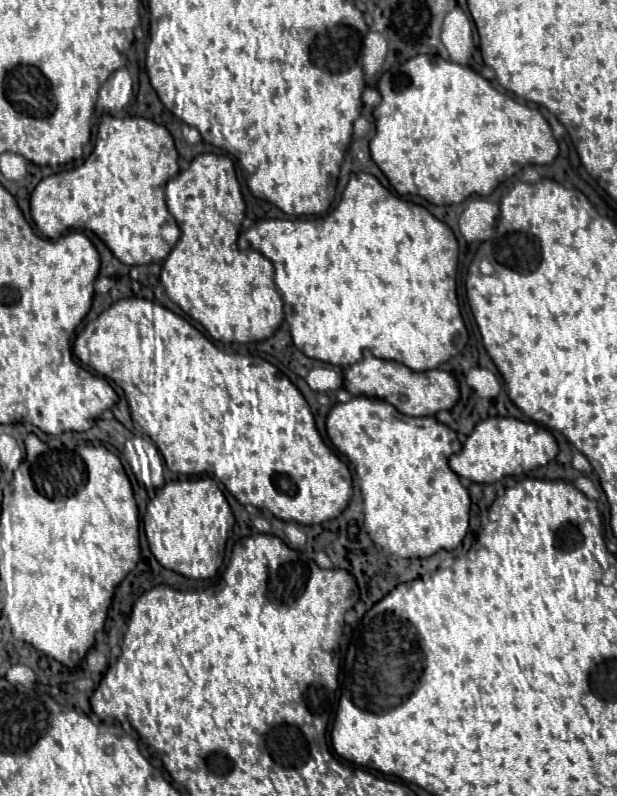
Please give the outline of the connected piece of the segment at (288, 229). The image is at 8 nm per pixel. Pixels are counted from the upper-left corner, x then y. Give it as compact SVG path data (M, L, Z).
M357 172L351 174L351 180L347 184L347 188L343 190L341 202L339 206L321 218L297 218L297 220L263 220L259 224L255 224L253 228L249 228L247 232L243 232L239 236L239 248L251 248L261 252L265 258L269 258L273 262L275 268L275 284L279 288L279 294L283 298L283 302L291 308L291 318L287 318L289 322L289 332L293 338L293 344L299 352L303 352L309 358L333 364L333 366L351 366L355 362L359 362L363 358L363 350L371 350L371 354L375 358L381 360L395 360L399 364L405 364L407 368L411 368L413 372L427 372L437 368L439 364L447 362L455 350L453 350L453 336L461 330L465 330L461 312L459 312L459 302L457 302L457 294L455 294L455 276L457 276L457 240L451 232L451 228L443 222L439 222L437 218L433 218L423 206L417 206L413 202L407 202L399 196L393 196L387 188L383 188L379 184L379 180L371 174L365 172Z

